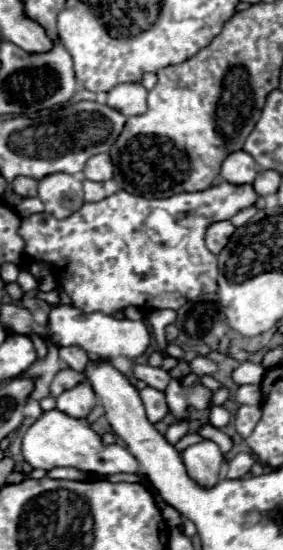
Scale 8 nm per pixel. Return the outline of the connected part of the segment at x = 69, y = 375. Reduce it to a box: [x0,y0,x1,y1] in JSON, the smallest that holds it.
[50,369,86,397]

